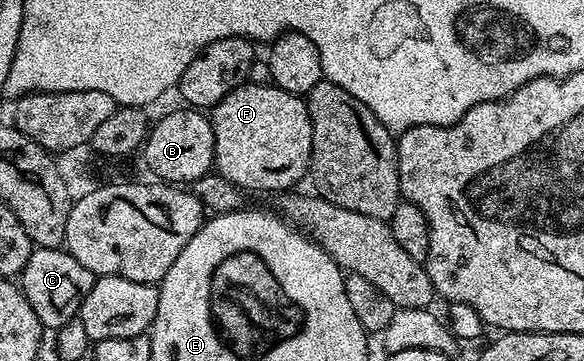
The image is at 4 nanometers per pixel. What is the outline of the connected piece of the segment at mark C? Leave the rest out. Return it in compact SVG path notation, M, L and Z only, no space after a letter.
M35 247L21 270L20 287L28 298L32 310L36 310L36 318L43 329L56 330L77 317L95 279L94 273L80 266L80 262L76 262L76 258L72 258L70 252L62 248Z

